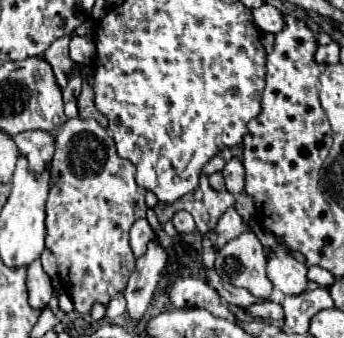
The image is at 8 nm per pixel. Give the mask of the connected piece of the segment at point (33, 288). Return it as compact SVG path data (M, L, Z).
M37 259L35 263L31 263L31 267L27 269L27 293L29 293L29 305L33 309L45 309L53 289L51 289L51 281L47 277L47 273L41 269L41 261Z

